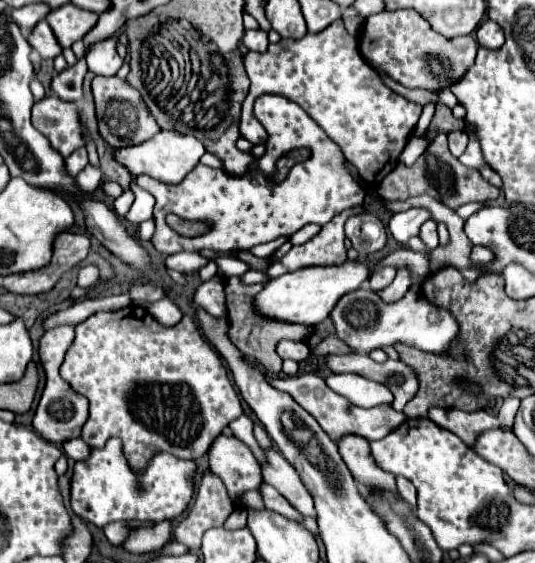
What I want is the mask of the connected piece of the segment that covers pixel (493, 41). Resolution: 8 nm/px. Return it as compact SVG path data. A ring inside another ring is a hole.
M484 20L476 30L476 34L478 34L478 44L484 48L496 50L504 44L504 30L492 20Z

